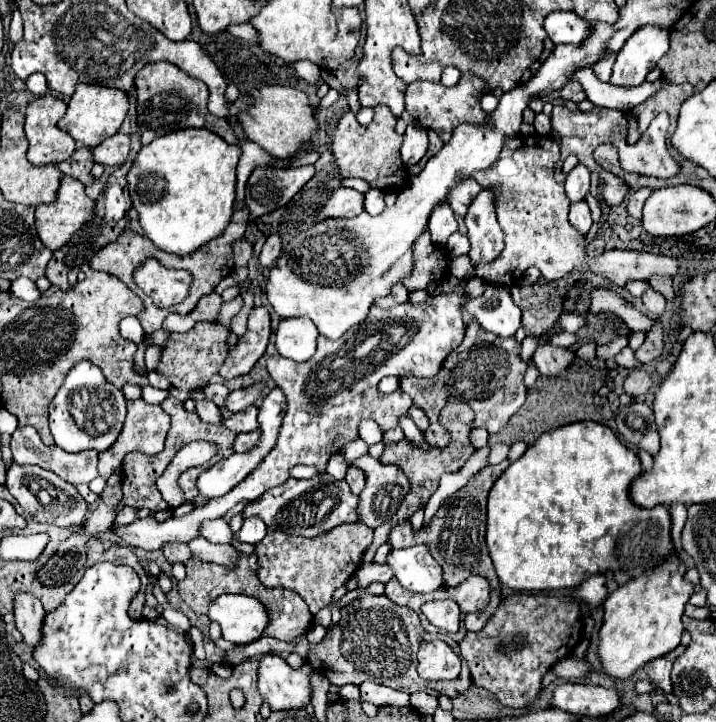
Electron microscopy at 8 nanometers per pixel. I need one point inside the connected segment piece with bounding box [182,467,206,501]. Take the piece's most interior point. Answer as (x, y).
(189, 477)

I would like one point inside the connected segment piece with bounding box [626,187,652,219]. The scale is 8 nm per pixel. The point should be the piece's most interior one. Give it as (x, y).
(636, 199)

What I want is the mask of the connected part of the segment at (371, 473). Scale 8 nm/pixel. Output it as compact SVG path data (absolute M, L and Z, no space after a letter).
M370 455L358 457L354 465L366 473L366 487L358 495L358 519L374 529L396 515L410 483L396 465L382 465Z

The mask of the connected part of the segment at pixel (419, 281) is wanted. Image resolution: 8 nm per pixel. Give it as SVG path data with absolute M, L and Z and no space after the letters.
M420 235L418 243L414 243L414 271L410 279L404 279L408 291L426 289L430 283L440 281L448 271L448 255L442 247L436 247L430 241L430 235Z

